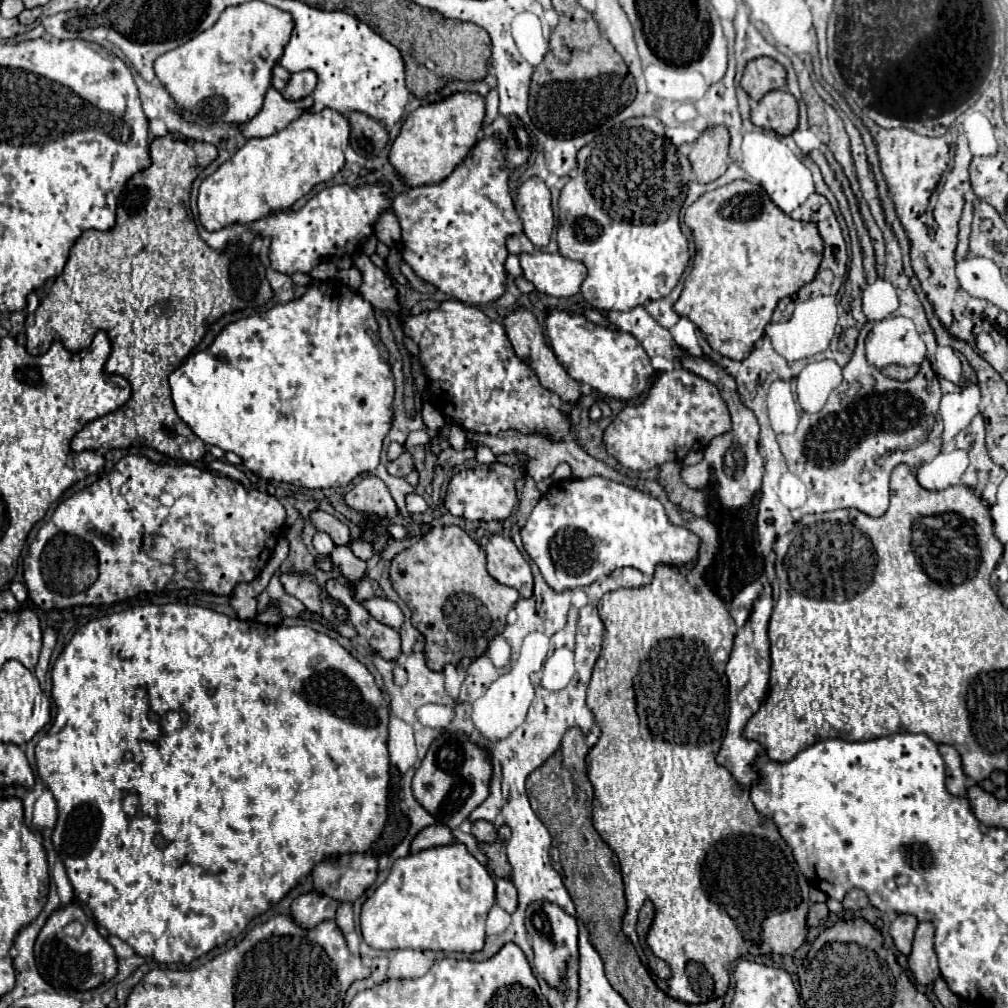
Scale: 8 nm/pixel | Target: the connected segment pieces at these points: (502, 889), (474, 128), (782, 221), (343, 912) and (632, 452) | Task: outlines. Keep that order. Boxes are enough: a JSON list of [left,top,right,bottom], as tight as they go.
[[495,878,517,914],[389,92,485,186],[673,180,823,360],[335,902,355,934],[603,368,731,472]]

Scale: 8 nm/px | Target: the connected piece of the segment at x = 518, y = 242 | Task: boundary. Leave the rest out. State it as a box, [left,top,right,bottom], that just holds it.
[507,234,535,254]

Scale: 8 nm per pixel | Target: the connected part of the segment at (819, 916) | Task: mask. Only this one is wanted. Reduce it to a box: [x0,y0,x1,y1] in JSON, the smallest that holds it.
[807,904,829,926]

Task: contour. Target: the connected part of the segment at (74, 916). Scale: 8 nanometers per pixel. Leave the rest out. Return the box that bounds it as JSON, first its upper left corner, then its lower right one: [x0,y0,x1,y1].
[35,904,117,992]

